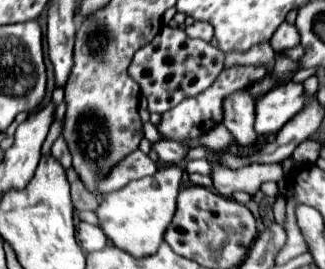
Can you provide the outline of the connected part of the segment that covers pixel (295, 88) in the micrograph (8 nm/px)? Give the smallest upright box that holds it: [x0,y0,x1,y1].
[255,81,307,135]

